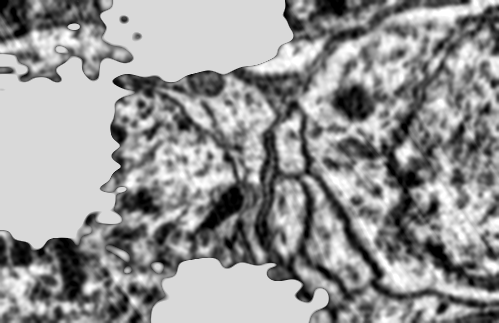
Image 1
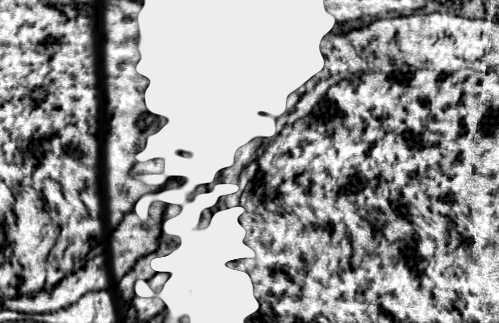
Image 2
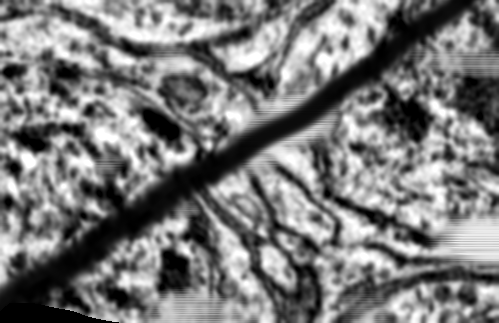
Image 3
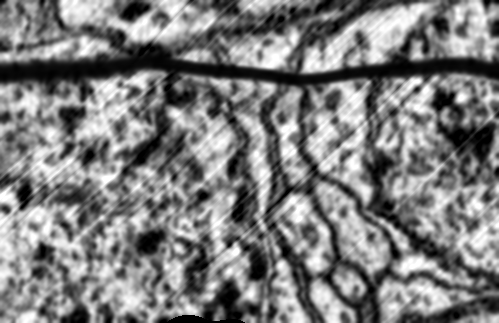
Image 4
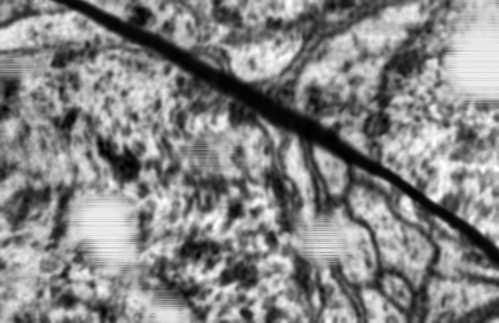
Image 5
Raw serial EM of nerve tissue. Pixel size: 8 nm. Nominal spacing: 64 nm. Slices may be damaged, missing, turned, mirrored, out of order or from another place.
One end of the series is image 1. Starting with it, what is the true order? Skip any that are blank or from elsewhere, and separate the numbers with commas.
1, 2, 3, 4, 5

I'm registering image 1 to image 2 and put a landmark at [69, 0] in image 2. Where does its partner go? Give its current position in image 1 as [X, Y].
[486, 8]

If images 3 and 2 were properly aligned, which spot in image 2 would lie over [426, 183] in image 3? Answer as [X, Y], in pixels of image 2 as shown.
[35, 229]

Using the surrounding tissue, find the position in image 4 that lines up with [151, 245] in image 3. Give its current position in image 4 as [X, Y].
[209, 281]

